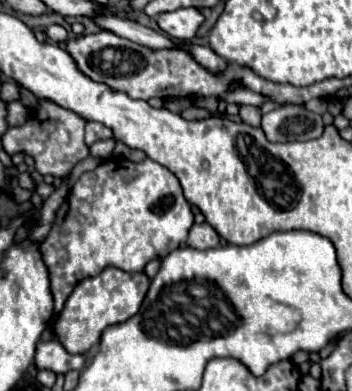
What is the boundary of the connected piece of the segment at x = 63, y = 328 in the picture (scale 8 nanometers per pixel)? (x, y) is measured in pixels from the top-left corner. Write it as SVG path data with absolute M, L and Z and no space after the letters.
M104 268L98 276L84 278L74 286L62 312L48 320L48 328L70 354L86 354L100 344L100 336L108 326L126 322L138 312L148 284L150 280L144 272L130 274L120 268Z

